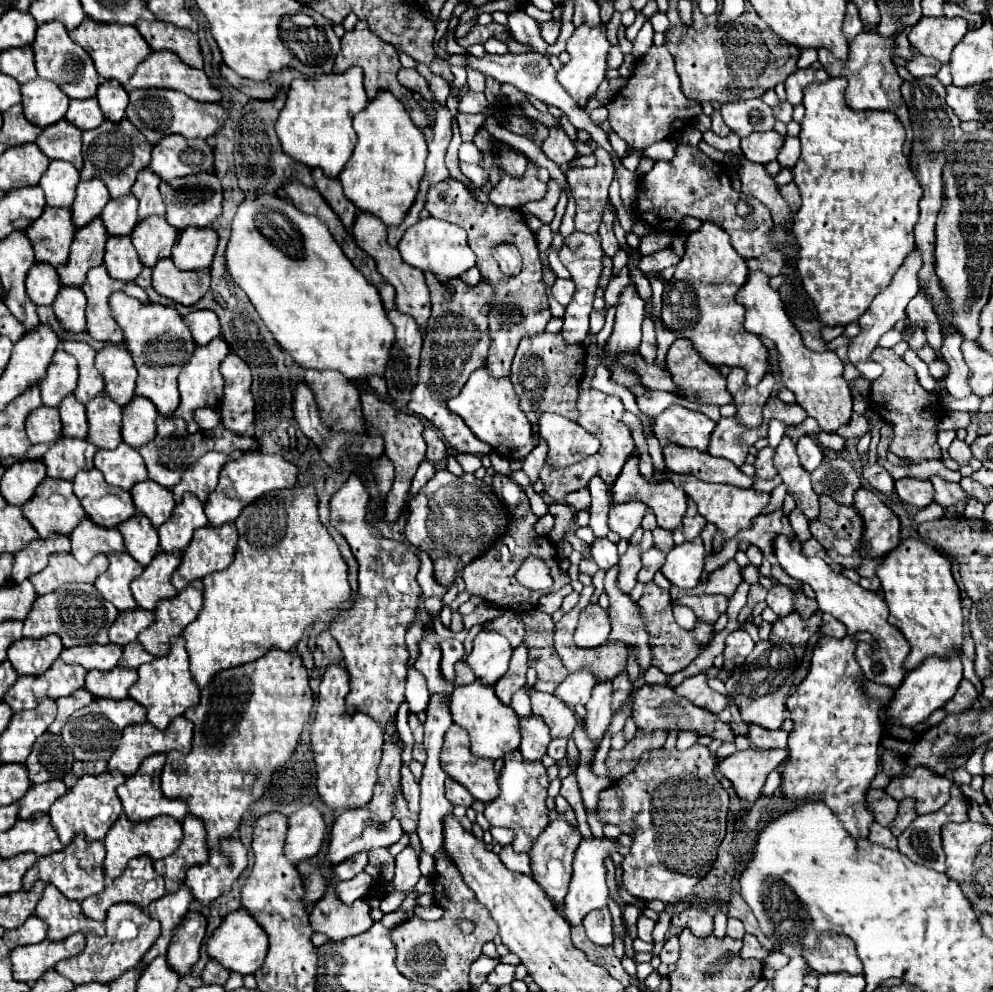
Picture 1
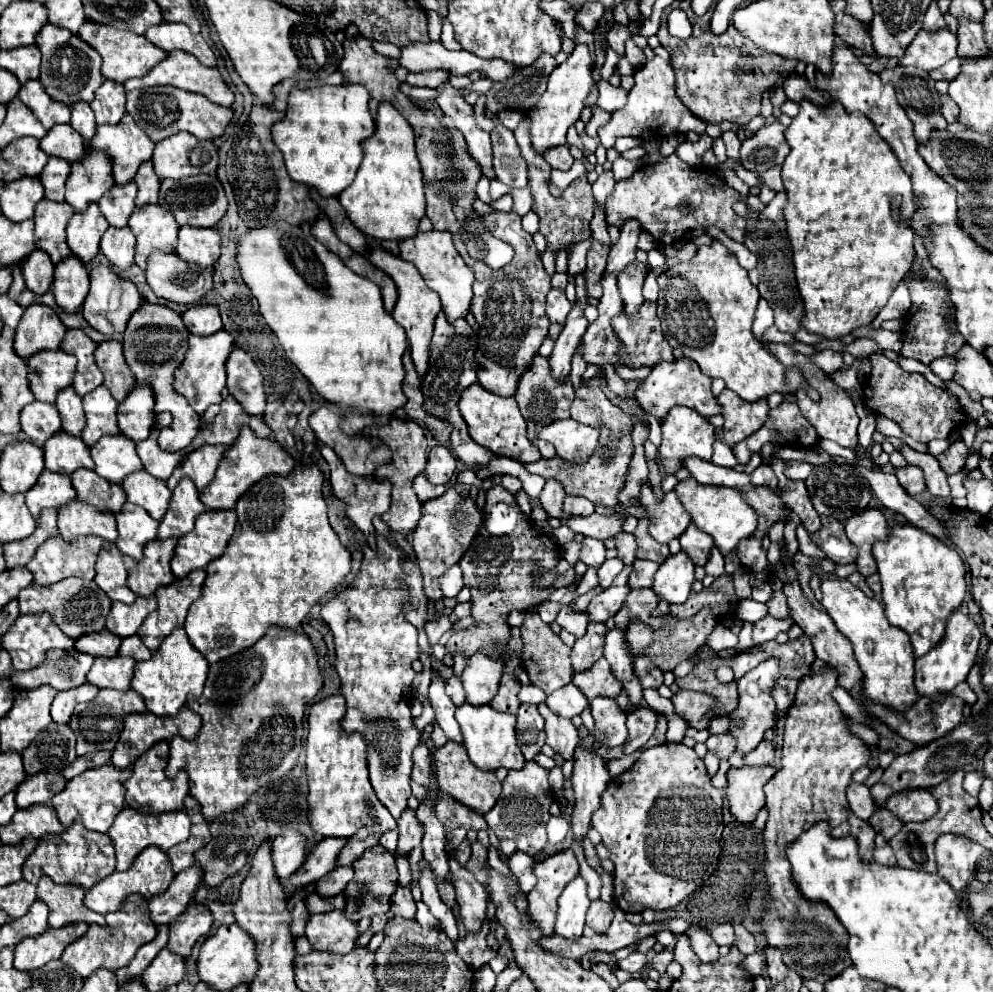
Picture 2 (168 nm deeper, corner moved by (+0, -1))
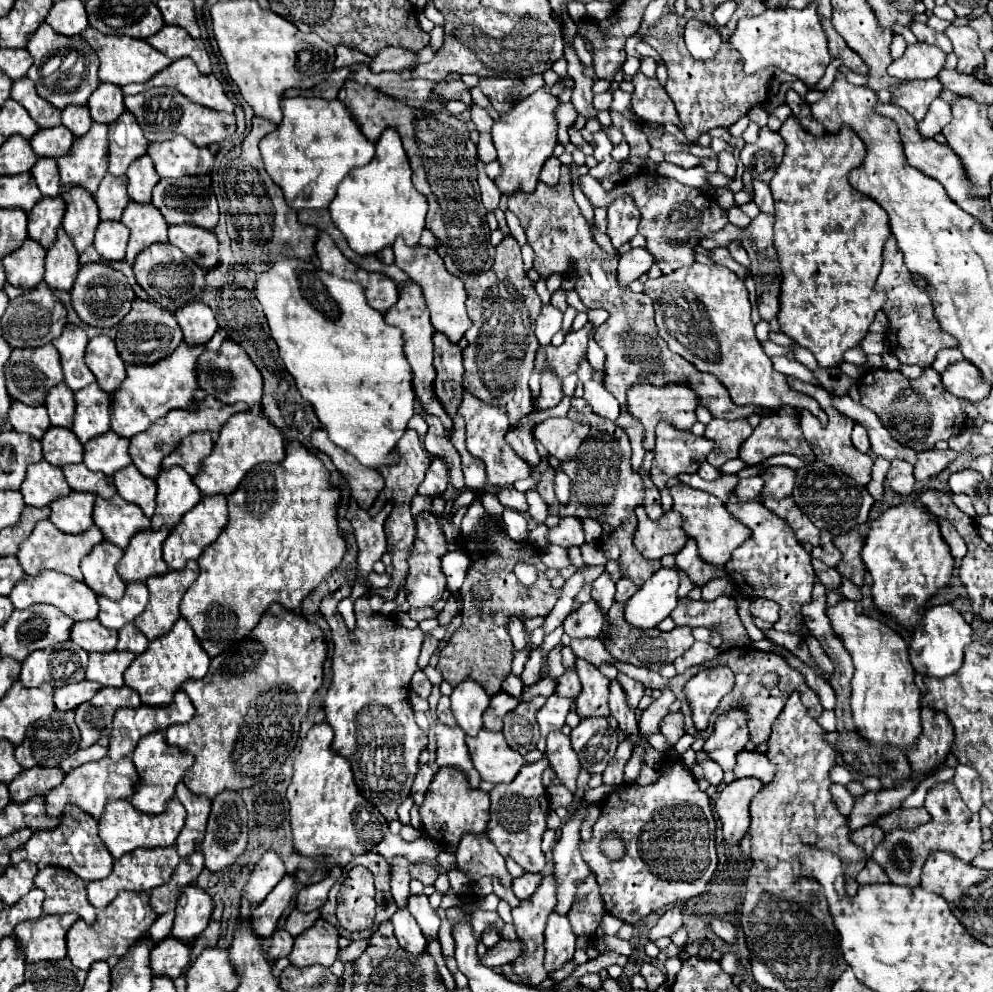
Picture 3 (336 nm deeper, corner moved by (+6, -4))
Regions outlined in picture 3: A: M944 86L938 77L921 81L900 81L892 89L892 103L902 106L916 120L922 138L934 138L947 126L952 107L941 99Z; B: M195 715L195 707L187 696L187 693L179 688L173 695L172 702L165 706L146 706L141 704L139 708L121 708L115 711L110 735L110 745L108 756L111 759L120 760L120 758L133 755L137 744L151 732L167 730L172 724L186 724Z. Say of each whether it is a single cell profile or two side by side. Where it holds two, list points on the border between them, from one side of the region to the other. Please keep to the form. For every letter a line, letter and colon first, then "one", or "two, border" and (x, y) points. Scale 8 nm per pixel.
A: two, border (939, 97), (930, 104), (921, 119), (916, 122)
B: one

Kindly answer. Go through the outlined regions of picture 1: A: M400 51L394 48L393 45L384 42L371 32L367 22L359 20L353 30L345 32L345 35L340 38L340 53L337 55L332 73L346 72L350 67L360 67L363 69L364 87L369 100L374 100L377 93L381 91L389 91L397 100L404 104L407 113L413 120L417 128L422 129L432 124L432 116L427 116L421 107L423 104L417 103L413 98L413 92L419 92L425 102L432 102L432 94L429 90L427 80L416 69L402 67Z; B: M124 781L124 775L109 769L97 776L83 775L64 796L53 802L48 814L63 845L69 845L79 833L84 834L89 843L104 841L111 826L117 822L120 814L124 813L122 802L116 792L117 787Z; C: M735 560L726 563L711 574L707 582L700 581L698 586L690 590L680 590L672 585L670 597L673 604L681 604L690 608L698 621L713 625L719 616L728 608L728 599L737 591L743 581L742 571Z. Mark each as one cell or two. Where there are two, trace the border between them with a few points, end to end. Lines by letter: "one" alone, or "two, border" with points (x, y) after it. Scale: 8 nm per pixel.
A: two, border (401, 66), (397, 71), (397, 79), (411, 93)
B: one
C: two, border (728, 598), (720, 594), (685, 594), (678, 596), (675, 600)

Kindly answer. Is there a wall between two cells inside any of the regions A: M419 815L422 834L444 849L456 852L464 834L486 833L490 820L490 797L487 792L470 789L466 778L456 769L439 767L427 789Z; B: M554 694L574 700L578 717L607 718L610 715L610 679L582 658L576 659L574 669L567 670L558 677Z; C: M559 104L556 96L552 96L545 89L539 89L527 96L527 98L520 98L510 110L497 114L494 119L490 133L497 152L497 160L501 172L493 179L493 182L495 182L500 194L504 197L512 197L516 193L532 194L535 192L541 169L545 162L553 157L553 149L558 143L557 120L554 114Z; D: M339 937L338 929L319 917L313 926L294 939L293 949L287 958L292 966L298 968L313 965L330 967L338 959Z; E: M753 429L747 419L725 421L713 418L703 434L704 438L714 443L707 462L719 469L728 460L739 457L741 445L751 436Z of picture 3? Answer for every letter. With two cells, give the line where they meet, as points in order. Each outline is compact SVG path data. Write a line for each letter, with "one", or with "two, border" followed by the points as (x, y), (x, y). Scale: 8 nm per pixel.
A: one
B: two, border (575, 668), (581, 685), (581, 690), (575, 700)
C: one
D: one
E: one

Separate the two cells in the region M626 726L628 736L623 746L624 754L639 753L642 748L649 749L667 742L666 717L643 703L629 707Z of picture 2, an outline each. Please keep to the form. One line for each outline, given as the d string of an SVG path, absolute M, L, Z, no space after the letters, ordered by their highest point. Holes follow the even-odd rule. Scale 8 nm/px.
M643 703L629 707L626 716L627 740L623 746L624 754L639 753L656 730L662 712Z
M661 715L661 717L659 717L657 727L655 728L656 730L654 731L652 737L650 737L650 739L648 739L648 742L643 745L643 748L649 749L651 747L656 747L657 745L662 745L667 742L665 734L668 728L668 722L664 715Z

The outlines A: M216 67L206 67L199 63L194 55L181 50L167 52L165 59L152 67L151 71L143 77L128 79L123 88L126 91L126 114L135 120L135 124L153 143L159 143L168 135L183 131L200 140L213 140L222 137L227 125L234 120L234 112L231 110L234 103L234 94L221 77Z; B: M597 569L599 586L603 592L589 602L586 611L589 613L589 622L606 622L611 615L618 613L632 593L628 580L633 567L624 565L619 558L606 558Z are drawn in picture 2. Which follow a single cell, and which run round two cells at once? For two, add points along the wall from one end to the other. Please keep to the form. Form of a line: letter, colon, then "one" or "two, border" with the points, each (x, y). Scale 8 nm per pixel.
A: two, border (126, 92), (153, 85), (177, 86), (203, 94), (216, 104), (230, 108)
B: two, border (624, 565), (612, 582), (603, 589)

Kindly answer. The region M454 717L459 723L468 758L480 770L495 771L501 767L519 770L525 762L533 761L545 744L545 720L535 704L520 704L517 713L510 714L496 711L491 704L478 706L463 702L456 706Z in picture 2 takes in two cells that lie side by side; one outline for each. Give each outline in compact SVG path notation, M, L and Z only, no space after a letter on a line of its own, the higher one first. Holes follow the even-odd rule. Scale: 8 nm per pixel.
M463 702L463 705L456 706L454 717L463 736L462 745L473 765L480 770L494 771L501 767L507 770L523 768L526 761L516 737L516 714L496 711L491 704L478 706Z
M520 704L516 713L516 737L525 761L533 761L545 744L545 720L535 704Z

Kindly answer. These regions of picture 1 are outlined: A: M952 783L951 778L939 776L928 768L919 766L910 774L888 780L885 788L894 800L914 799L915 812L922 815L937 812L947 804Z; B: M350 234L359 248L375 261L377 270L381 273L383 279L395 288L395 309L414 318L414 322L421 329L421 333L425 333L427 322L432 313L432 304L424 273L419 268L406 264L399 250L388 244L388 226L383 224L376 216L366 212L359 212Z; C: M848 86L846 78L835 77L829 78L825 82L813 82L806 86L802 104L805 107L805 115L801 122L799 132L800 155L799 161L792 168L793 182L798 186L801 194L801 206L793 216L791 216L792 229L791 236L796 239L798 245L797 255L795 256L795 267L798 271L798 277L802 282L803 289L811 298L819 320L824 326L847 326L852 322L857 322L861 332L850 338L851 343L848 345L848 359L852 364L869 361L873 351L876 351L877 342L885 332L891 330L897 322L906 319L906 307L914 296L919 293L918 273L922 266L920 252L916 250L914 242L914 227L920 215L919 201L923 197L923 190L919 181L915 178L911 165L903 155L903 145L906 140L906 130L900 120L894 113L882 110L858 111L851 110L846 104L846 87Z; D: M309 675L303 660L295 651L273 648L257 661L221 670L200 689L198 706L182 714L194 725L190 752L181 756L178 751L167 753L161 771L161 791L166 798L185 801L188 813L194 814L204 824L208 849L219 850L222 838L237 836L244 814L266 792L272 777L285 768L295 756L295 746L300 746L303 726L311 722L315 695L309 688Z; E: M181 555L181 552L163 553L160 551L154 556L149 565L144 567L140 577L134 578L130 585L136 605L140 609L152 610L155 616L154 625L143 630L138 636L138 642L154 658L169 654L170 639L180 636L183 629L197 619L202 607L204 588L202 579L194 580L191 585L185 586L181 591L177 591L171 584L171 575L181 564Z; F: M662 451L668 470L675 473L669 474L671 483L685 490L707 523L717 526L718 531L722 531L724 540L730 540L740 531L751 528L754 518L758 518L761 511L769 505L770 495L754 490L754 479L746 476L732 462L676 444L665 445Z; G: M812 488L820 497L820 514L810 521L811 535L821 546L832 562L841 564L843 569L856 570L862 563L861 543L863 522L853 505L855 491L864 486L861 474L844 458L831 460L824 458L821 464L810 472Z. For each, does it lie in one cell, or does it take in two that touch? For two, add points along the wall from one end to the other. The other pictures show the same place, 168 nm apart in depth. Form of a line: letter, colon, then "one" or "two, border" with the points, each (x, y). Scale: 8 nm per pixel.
A: one
B: one
C: two, border (915, 249), (906, 256), (895, 270), (890, 281), (874, 296), (857, 321)
D: one
E: two, border (178, 591), (173, 597), (163, 599), (154, 608), (153, 612)
F: two, border (675, 473), (688, 473), (707, 482), (751, 487)
G: two, border (820, 497), (825, 494), (832, 497), (838, 503), (852, 505)

